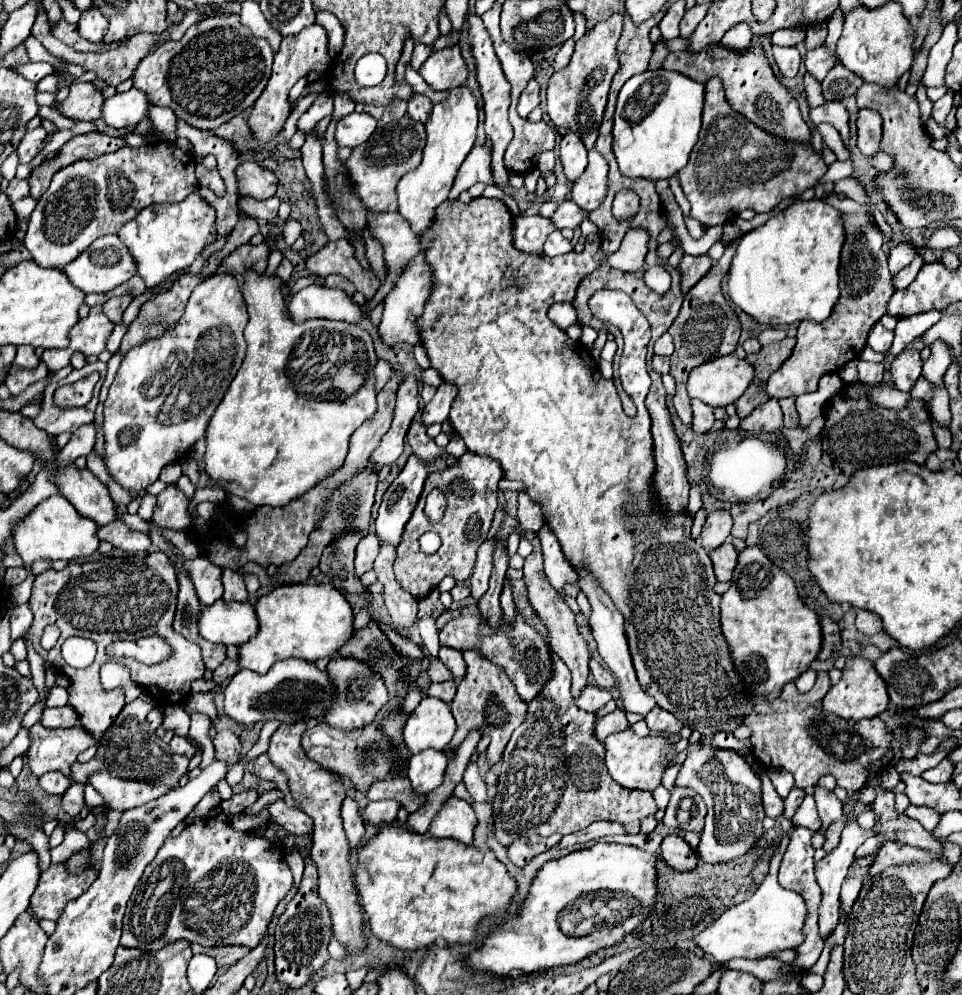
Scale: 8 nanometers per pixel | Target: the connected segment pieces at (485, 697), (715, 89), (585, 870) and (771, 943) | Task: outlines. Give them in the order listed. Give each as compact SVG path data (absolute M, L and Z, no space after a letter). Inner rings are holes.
M472 650L464 652L464 662L466 662L468 670L466 670L464 680L458 684L458 692L450 704L458 730L452 738L452 742L448 744L448 748L458 748L472 730L478 730L482 736L490 736L490 746L486 750L486 762L490 766L496 766L502 760L502 752L504 752L512 732L526 718L526 704L516 694L514 684L506 676L506 672L502 672L502 668L498 668L496 664L478 656L478 652L472 652Z
M718 76L706 82L706 100L700 140L686 168L676 176L692 206L690 218L700 224L724 224L744 208L770 212L780 200L802 194L826 174L828 166L810 144L790 144L750 124L726 102L724 84Z
M594 844L592 848L576 850L546 862L536 874L520 914L514 920L504 920L500 926L496 926L486 942L468 956L468 964L490 974L508 974L510 970L530 974L576 964L602 948L622 942L626 934L630 934L654 912L654 900L658 894L658 870L654 864L656 856L652 852L624 844ZM576 890L586 892L576 896Z
M793 824L780 842L778 852L774 854L770 861L768 876L764 878L760 888L754 892L754 896L750 896L748 900L728 908L712 926L702 930L694 938L694 942L714 962L722 964L722 962L728 962L732 958L750 958L750 960L756 958L756 960L762 960L762 958L768 958L770 954L780 952L780 950L794 950L804 942L802 926L804 926L804 920L806 920L808 906L802 900L802 896L798 896L798 892L782 888L778 884L778 880L776 880L778 867L780 867L784 852L789 844L792 830L796 827L797 825Z

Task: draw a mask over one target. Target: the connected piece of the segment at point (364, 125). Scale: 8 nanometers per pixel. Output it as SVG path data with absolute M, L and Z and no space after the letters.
M352 112L336 124L338 146L358 146L364 144L376 130L376 118L366 112Z

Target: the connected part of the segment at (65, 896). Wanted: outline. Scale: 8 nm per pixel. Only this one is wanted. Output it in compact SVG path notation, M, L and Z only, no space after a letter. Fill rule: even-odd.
M50 864L46 872L42 872L40 882L34 890L34 896L30 898L32 914L48 920L58 920L66 902L78 898L86 888L96 880L96 872L92 868L84 870L78 876L72 876L66 872L64 864Z

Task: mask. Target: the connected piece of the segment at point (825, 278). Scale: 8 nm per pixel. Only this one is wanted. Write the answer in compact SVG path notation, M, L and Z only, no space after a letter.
M826 198L796 200L784 212L740 238L740 246L728 274L730 298L754 320L768 326L788 326L802 320L822 322L832 314L832 308L840 298L838 268L844 242L846 232L842 214Z

